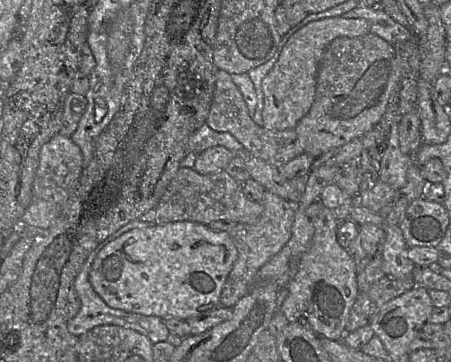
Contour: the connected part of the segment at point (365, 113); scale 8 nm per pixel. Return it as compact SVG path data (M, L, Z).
M371 33L355 38L334 39L324 50L318 65L313 104L294 128L303 153L318 158L330 149L361 138L372 130L381 121L391 98L399 88L400 80L401 70L397 51L384 39Z

